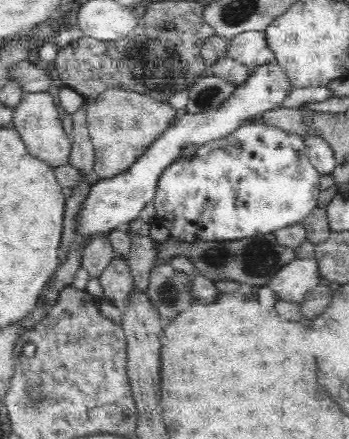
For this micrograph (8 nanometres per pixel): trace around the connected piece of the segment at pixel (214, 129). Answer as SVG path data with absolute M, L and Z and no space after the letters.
M277 62L257 65L251 68L248 79L238 84L233 94L219 108L199 114L187 112L155 142L152 142L143 156L140 156L124 174L97 180L93 184L81 213L77 215L78 238L75 248L83 246L83 240L88 240L91 235L109 234L121 223L129 223L137 219L144 207L154 200L161 174L169 164L180 158L182 150L187 145L202 145L228 135L238 126L254 120L255 116L262 112L281 106L293 89L294 86L287 78L285 69Z

